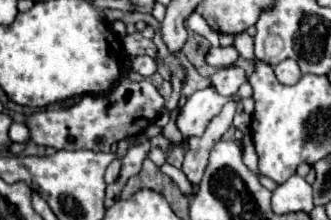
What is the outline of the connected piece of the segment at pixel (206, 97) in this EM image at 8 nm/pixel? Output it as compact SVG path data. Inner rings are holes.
M206 87L206 89L196 91L194 95L188 97L186 105L180 109L178 129L182 131L184 137L202 135L206 125L212 121L212 117L216 117L228 101L240 103L242 99L238 95L224 97L214 87Z

